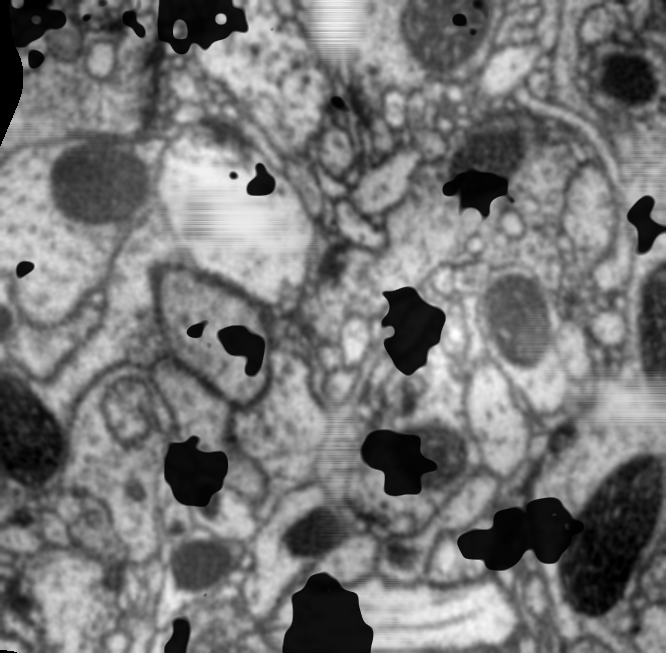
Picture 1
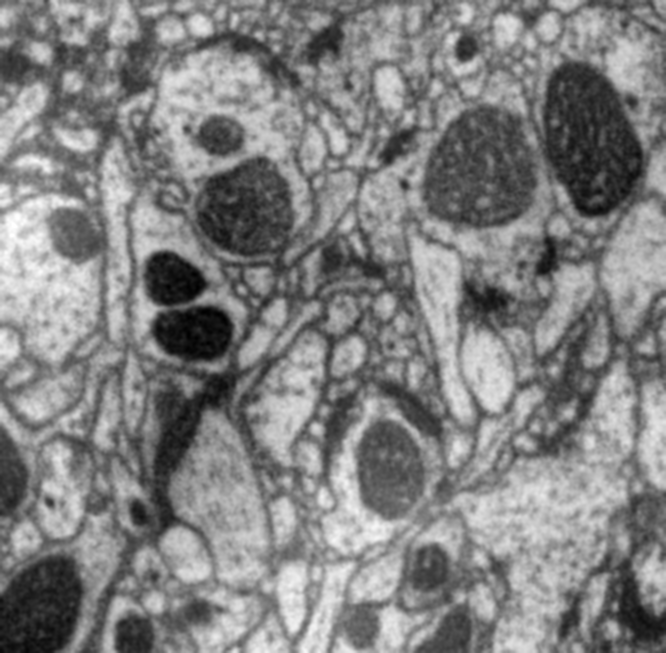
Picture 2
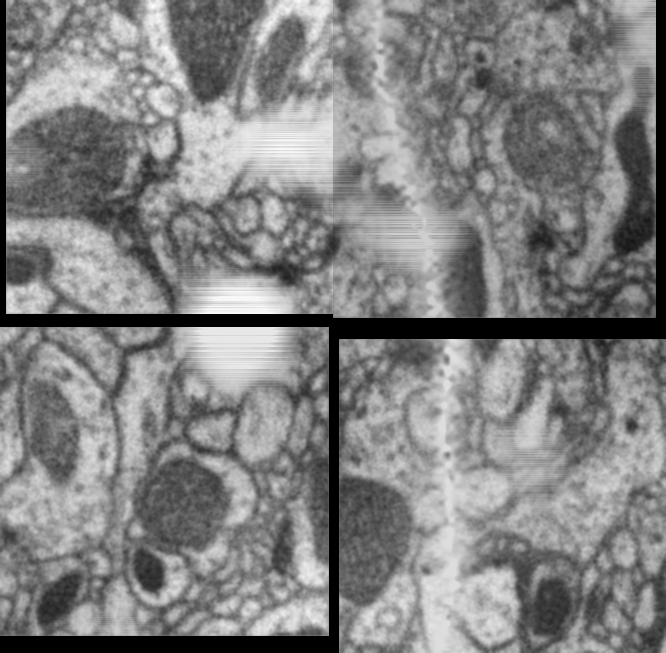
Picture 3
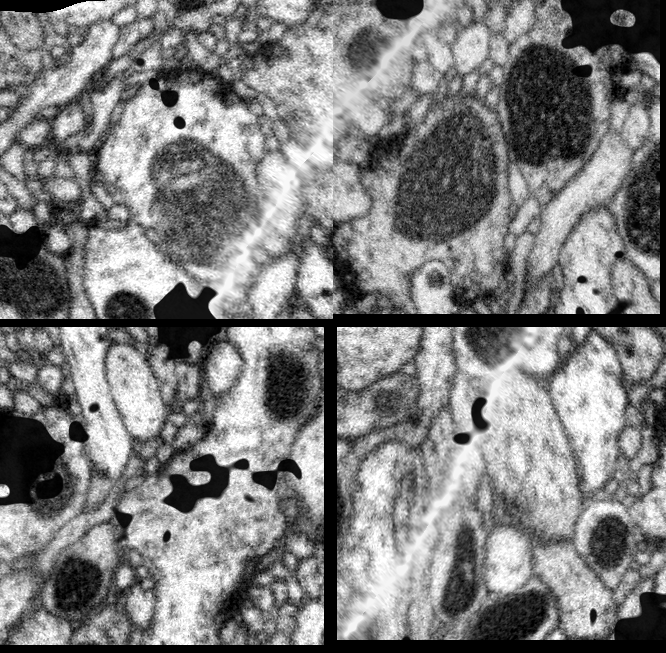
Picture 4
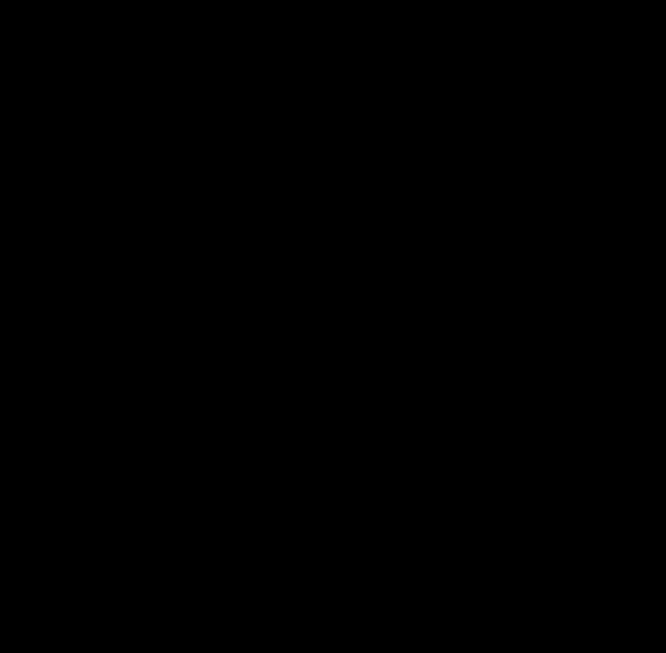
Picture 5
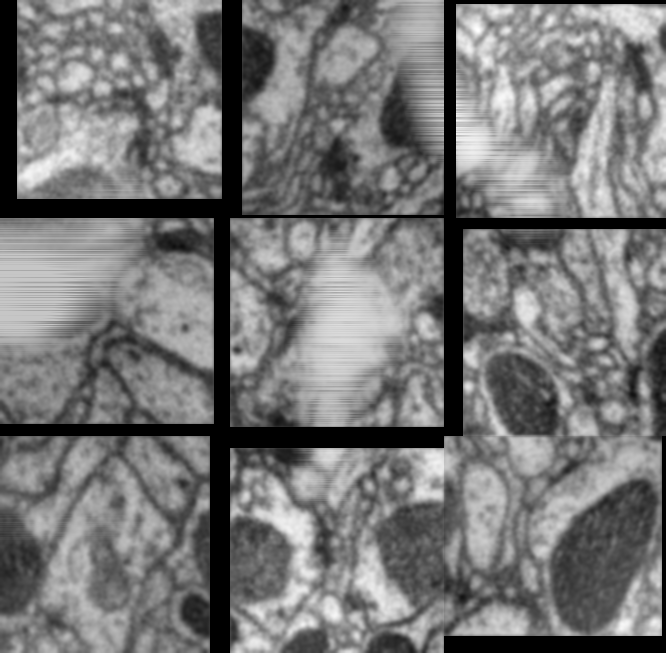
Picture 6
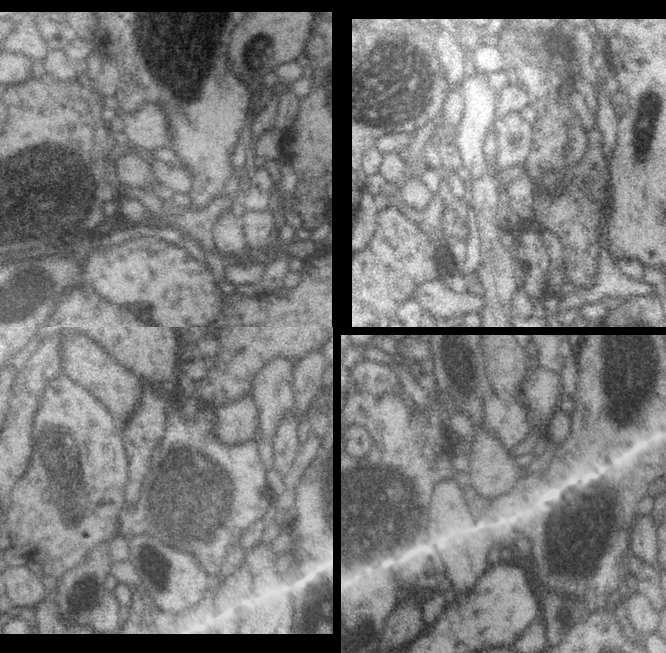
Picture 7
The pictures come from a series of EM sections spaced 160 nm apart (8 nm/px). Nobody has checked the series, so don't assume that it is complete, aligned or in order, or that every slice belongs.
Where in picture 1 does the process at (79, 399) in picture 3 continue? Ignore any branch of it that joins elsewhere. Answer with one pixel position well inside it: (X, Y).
(122, 476)

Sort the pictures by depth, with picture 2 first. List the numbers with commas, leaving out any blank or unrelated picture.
2, 4, 1, 6, 7, 3

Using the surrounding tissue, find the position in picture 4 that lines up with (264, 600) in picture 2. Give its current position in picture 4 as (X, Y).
(592, 582)

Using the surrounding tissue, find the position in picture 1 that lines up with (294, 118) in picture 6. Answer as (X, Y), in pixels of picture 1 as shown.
(304, 8)

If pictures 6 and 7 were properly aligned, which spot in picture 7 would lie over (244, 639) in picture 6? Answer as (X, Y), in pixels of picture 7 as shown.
(179, 569)

